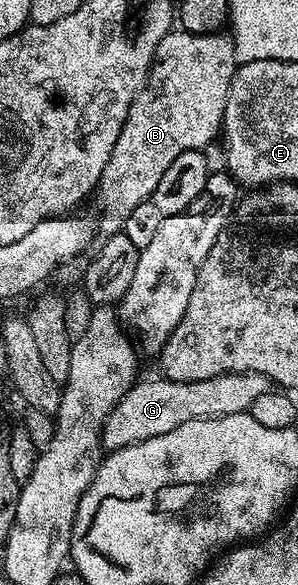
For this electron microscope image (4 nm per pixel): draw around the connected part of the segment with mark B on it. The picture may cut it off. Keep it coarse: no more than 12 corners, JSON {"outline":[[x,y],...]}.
{"outline":[[174,30],[95,189],[102,237],[225,123],[237,47]]}

